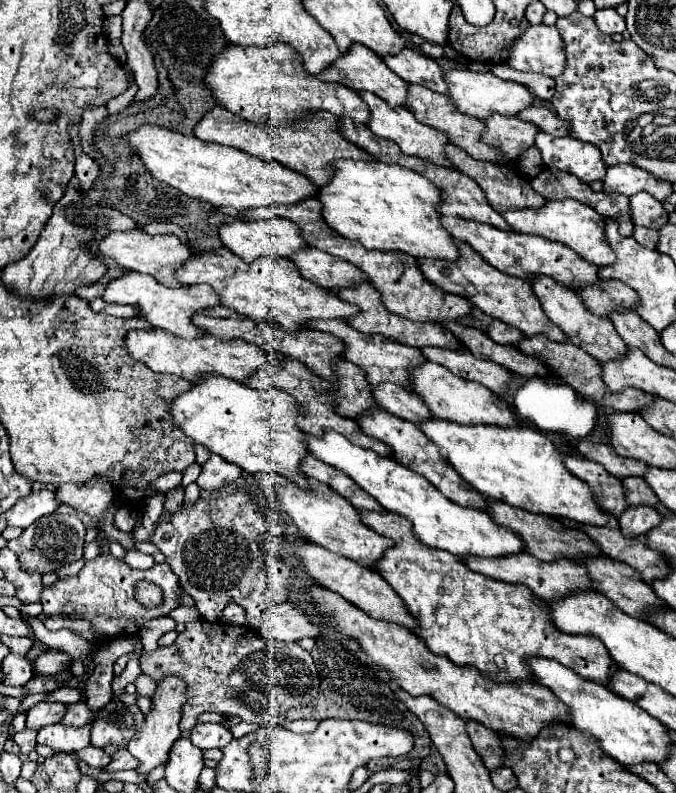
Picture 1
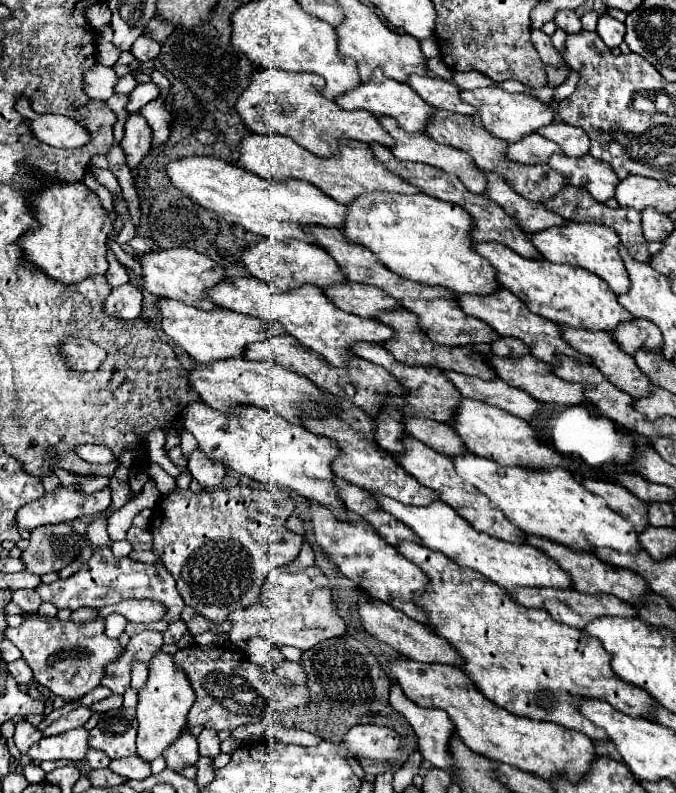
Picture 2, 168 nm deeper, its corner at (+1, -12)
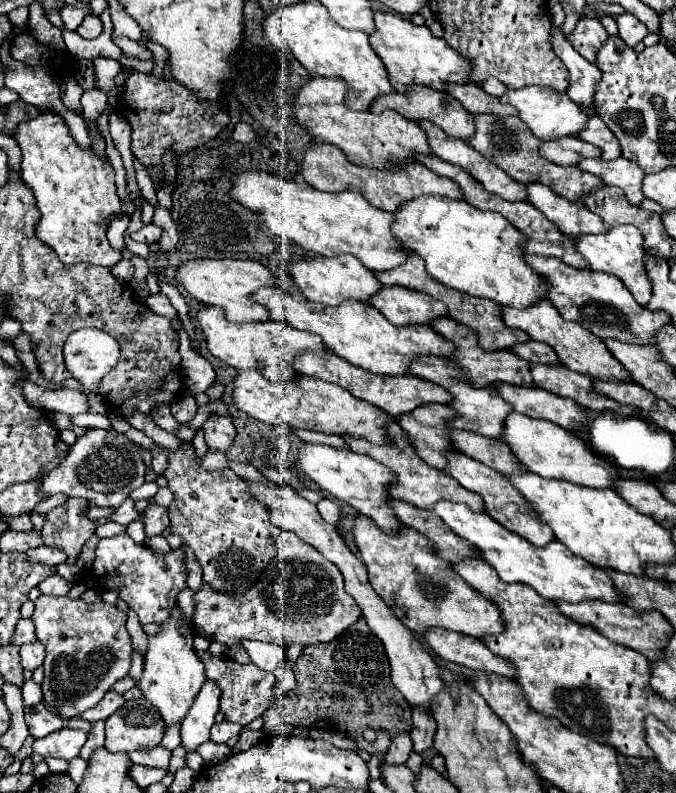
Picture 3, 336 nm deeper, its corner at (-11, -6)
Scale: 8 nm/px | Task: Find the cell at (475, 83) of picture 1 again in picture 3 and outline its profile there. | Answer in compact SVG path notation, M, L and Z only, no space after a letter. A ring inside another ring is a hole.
M526 86L520 90L508 90L500 100L504 100L504 104L516 106L520 118L530 126L532 134L540 140L578 136L580 128L584 128L584 122L588 122L588 114L578 104L574 104L566 92L556 92L546 86Z

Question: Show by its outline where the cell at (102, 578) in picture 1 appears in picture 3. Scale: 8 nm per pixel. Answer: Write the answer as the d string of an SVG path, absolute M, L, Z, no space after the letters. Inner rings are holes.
M128 534L102 538L96 548L96 560L90 570L80 578L94 590L120 590L120 598L138 614L140 624L162 624L170 616L170 608L176 606L176 596L186 588L186 564L184 550L172 550L166 556L152 552L146 546L134 544Z

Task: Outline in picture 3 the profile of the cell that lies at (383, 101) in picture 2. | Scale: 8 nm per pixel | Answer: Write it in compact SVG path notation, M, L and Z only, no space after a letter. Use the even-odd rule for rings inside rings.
M410 86L410 94L384 94L380 96L372 108L374 114L380 114L384 110L396 110L398 114L402 114L408 120L430 120L434 124L438 124L448 136L452 138L462 138L462 140L470 140L474 136L474 114L470 114L458 100L454 100L450 94L446 92L438 92L426 86Z

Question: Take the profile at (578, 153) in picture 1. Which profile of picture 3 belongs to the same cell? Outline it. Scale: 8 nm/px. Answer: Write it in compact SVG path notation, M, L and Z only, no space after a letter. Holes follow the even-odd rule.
M588 158L588 160L582 160L578 164L578 168L582 168L584 172L590 172L594 176L600 176L606 186L618 186L624 190L626 198L634 204L634 206L640 206L642 200L644 200L644 194L640 192L642 188L642 180L644 180L644 170L632 162L632 160L626 160L626 158L616 158L616 160L602 160L602 158Z

